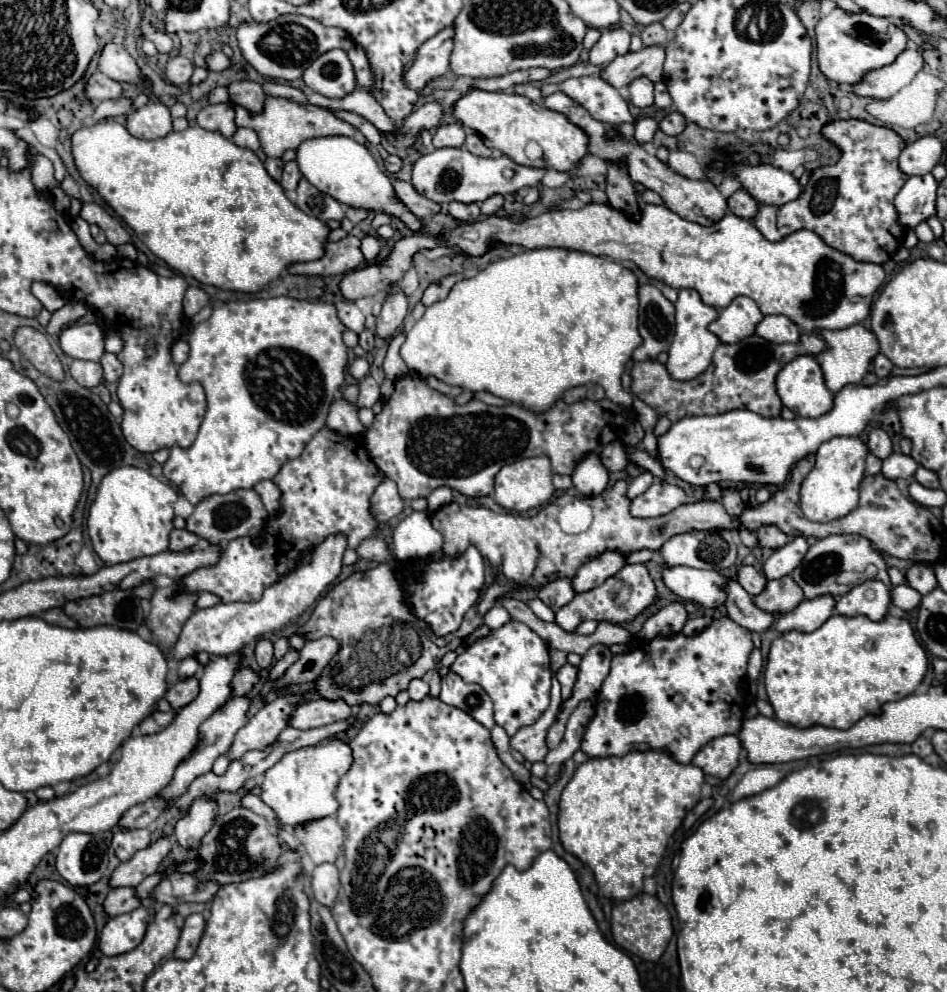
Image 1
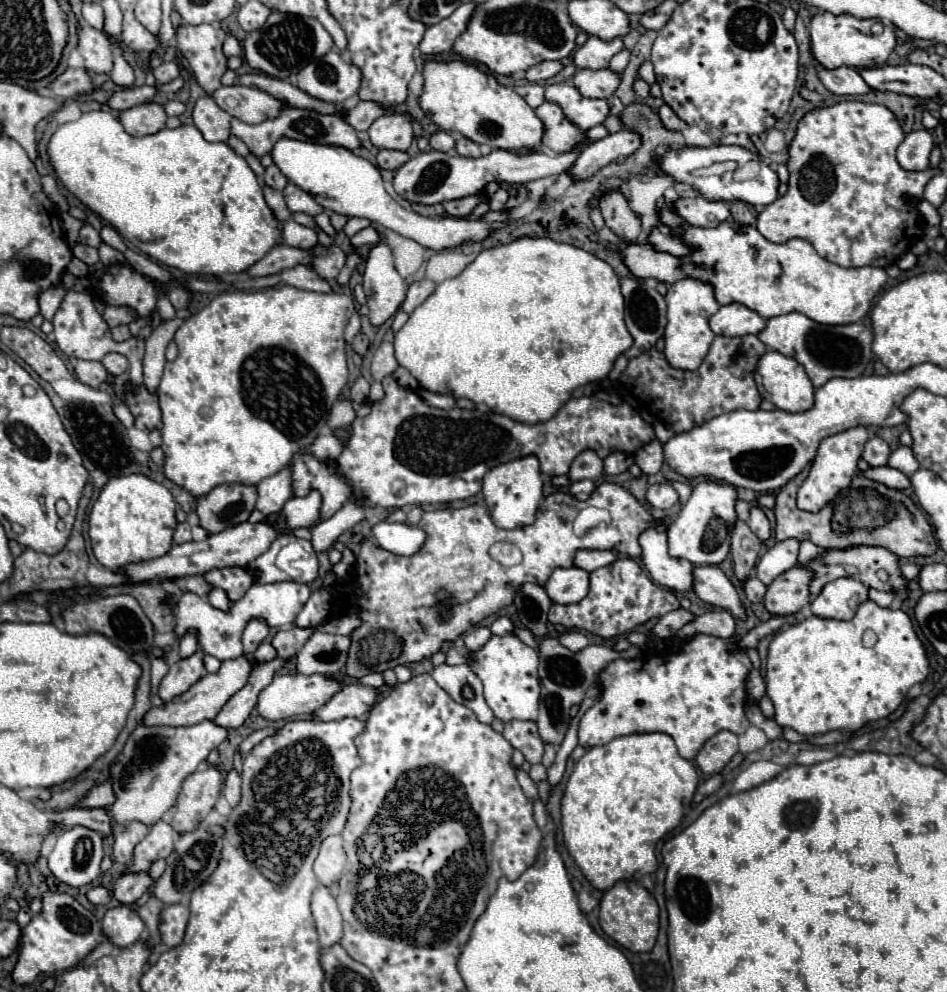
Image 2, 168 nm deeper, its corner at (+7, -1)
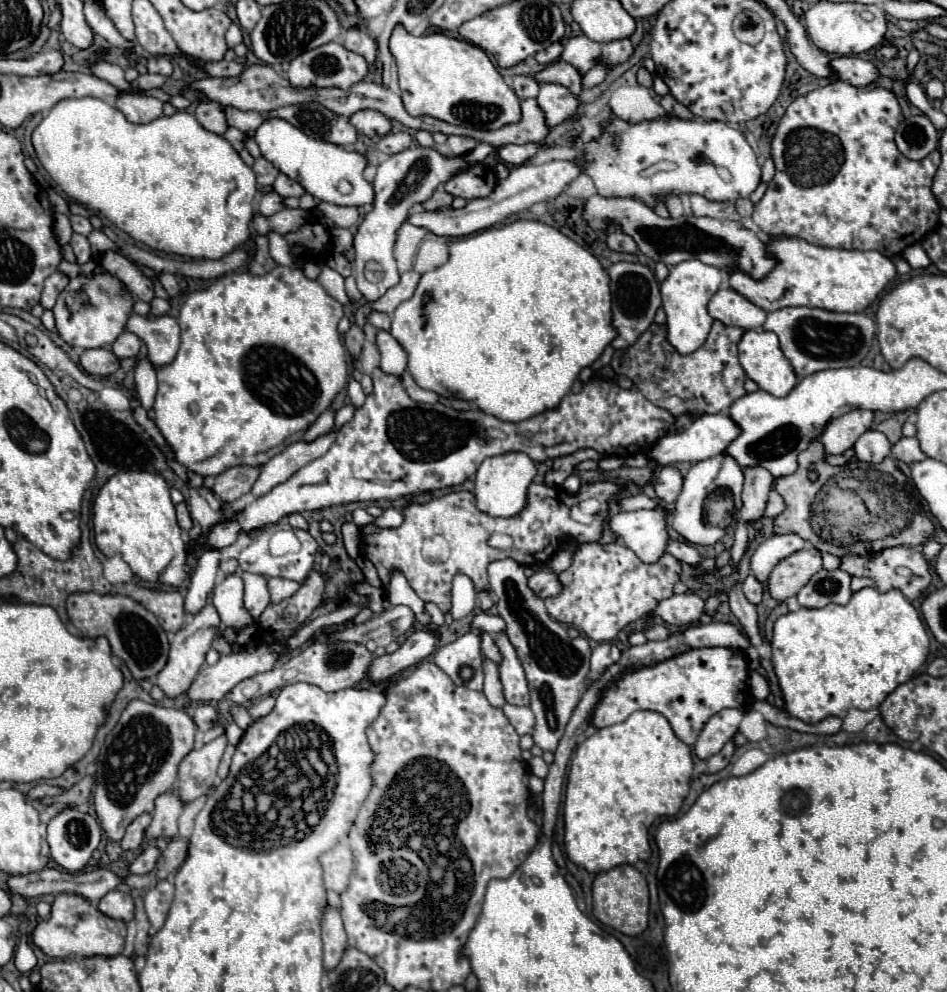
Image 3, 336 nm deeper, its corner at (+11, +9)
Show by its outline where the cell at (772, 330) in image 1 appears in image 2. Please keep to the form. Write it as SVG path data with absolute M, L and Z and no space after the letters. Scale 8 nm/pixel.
M788 313L772 317L766 329L758 333L758 339L786 357L796 359L808 373L812 385L818 389L832 377L858 377L864 373L872 359L872 331L864 323L848 325L820 325L802 313Z

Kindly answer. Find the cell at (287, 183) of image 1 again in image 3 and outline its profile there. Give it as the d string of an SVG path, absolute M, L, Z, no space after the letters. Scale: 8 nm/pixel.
M258 157L256 163L252 165L252 169L256 173L256 179L258 179L260 187L270 187L274 183L274 179L280 175L280 171L270 161L266 161L264 157Z

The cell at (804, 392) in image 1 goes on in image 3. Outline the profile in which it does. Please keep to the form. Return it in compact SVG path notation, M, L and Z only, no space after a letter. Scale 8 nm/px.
M746 331L740 345L740 365L746 371L746 375L766 393L774 395L774 397L786 397L786 393L790 393L790 389L794 389L794 385L798 383L794 367L790 365L790 361L786 361L778 337L770 331Z

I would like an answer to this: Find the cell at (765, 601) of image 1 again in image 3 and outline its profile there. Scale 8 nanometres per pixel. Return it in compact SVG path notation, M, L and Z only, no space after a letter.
M802 549L782 559L770 573L768 591L776 601L784 601L792 595L798 595L802 585L810 581L814 573L822 569L822 557L818 549Z

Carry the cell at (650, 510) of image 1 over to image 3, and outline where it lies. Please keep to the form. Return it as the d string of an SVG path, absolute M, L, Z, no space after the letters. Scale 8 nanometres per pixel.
M672 465L662 467L662 471L658 473L658 477L654 481L654 491L656 491L658 499L666 501L666 503L674 503L676 497L680 495L682 481L684 479L676 467L672 467Z

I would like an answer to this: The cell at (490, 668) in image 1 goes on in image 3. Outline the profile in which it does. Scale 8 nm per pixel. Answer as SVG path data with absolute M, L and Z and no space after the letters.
M502 631L496 639L494 639L502 661L498 663L498 673L500 673L500 681L502 681L502 693L506 703L512 705L530 705L530 693L528 693L528 681L526 681L526 673L522 669L522 661L514 649L514 645L510 645L510 639L506 637L506 633Z

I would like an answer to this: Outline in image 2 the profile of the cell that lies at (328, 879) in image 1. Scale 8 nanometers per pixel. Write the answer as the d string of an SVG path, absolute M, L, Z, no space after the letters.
M318 887L312 897L312 915L320 935L320 947L332 947L342 939L342 915L330 891Z

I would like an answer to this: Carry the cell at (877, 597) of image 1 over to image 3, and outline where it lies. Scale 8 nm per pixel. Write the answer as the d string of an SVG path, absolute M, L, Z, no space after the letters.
M822 569L800 589L798 603L808 609L820 609L830 603L846 605L852 597L850 579L852 577L842 569L836 571Z

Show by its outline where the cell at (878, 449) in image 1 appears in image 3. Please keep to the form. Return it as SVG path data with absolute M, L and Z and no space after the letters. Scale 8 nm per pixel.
M866 431L856 443L854 443L856 457L866 463L880 463L890 455L890 441L880 431Z

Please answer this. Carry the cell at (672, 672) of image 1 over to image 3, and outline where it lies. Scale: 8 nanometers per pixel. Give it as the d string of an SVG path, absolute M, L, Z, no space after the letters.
M700 647L660 661L658 665L622 673L602 689L600 701L592 711L592 725L604 729L628 719L634 711L648 709L664 715L676 737L692 747L700 735L700 725L722 709L742 709L746 705L748 661L740 651L726 647Z

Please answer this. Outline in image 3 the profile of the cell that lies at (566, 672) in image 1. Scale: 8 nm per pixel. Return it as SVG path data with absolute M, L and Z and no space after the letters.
M514 559L490 563L488 579L492 593L498 597L496 607L500 617L506 621L506 633L512 645L518 649L518 657L526 669L530 685L530 709L536 717L536 731L532 739L542 751L556 751L566 723L580 701L580 689L590 671L592 647L584 637L570 639L566 627L548 615L544 599L528 587L524 567Z

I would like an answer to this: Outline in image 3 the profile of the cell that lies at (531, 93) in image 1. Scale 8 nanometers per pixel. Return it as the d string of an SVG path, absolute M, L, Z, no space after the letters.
M518 75L518 77L514 77L512 89L516 91L516 95L518 95L520 99L528 99L528 97L536 97L536 95L538 95L540 83L534 81L532 75Z

